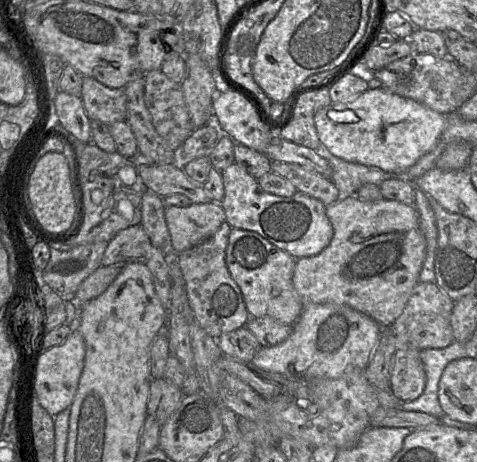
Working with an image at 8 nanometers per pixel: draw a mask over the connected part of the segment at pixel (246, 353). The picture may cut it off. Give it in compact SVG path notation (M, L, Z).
M247 327L224 333L217 342L222 354L242 362L252 362L262 347Z

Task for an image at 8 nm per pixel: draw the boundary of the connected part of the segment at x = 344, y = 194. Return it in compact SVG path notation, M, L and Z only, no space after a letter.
M321 144L318 154L325 158L332 169L331 182L340 194L340 200L355 196L366 184L379 186L383 181L395 177L377 167L351 163L333 156Z

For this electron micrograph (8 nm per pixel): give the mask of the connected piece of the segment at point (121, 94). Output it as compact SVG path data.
M83 76L80 97L90 120L99 120L108 126L126 121L127 97L124 88L110 88L92 77Z

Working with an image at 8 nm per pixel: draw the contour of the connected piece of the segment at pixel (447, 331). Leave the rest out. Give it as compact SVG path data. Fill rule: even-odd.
M418 282L402 312L390 326L399 345L410 345L419 350L444 348L454 342L451 315L455 301L447 296L436 282Z

